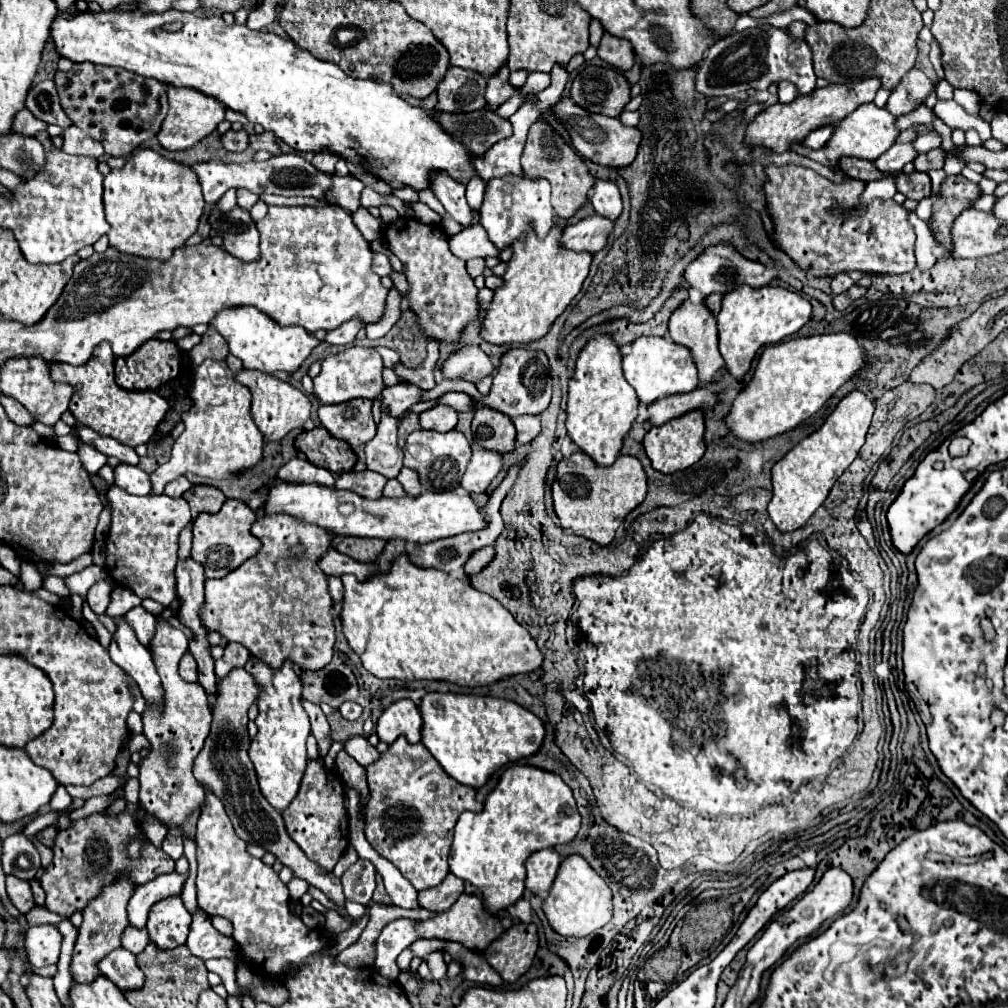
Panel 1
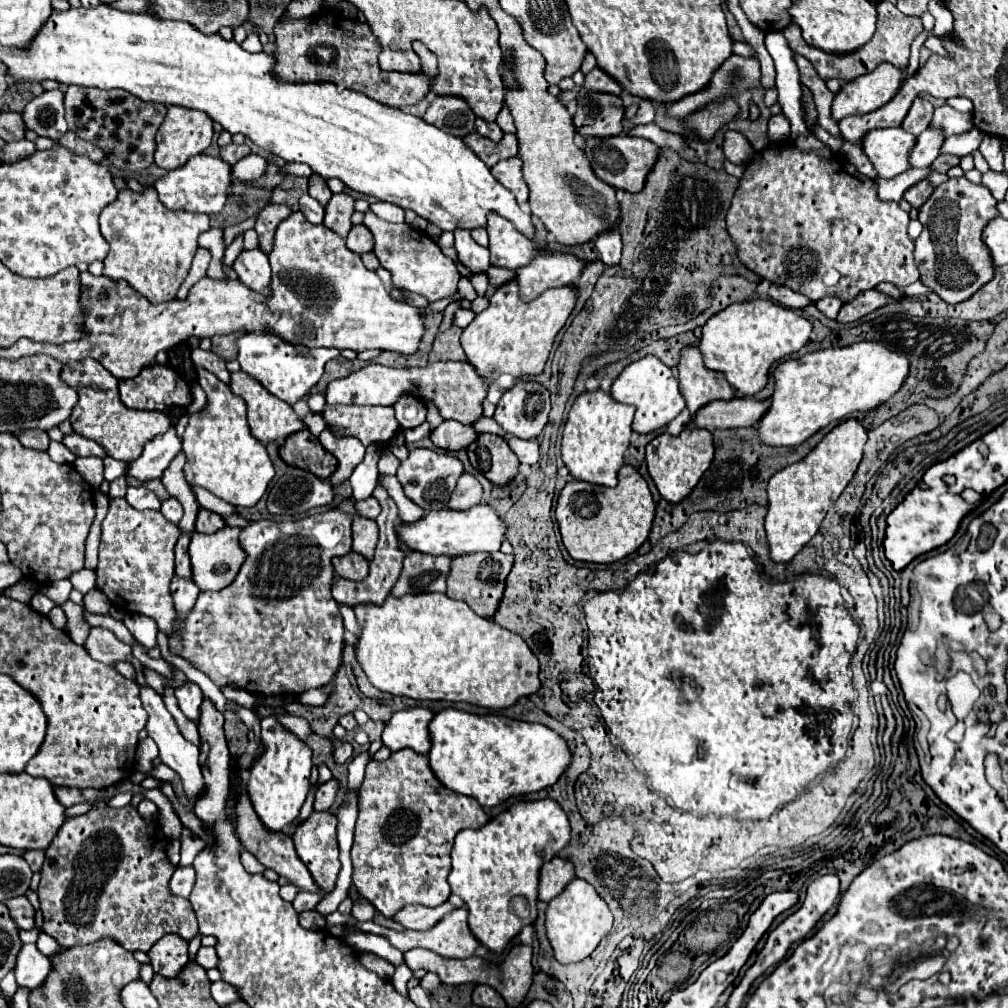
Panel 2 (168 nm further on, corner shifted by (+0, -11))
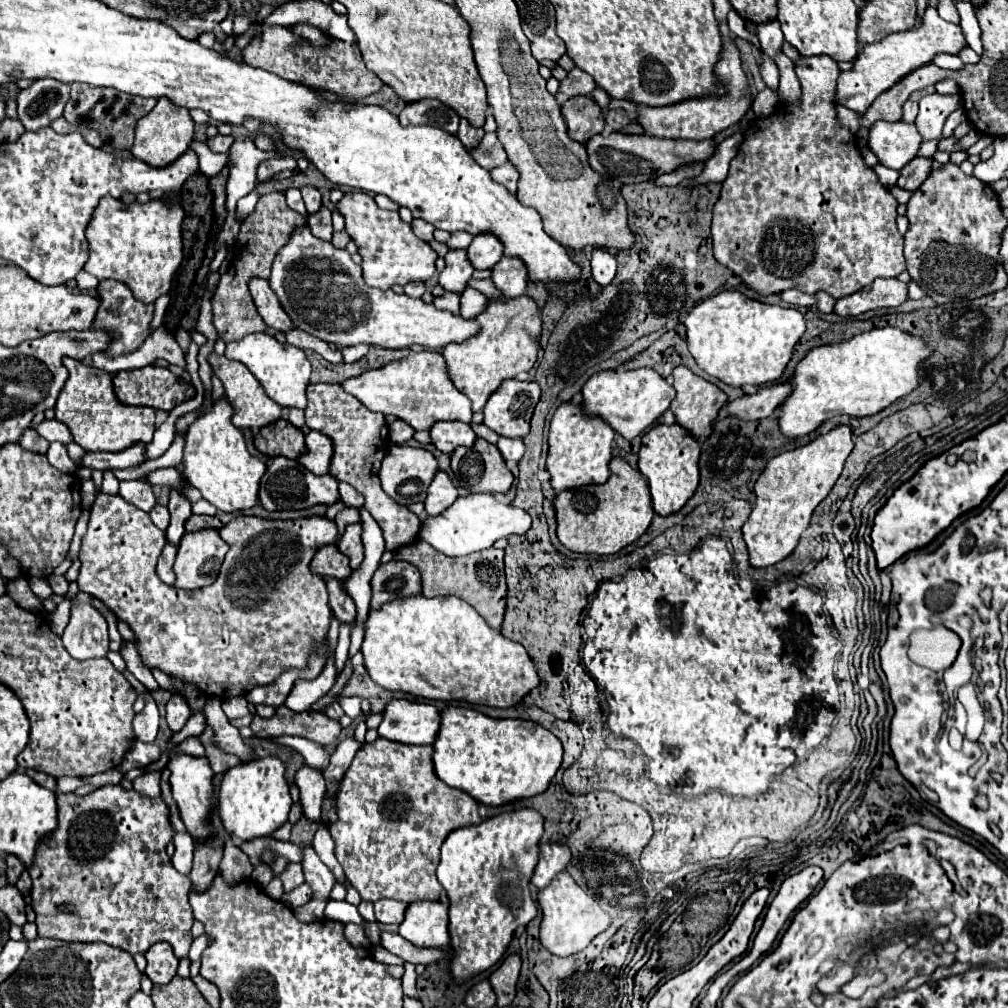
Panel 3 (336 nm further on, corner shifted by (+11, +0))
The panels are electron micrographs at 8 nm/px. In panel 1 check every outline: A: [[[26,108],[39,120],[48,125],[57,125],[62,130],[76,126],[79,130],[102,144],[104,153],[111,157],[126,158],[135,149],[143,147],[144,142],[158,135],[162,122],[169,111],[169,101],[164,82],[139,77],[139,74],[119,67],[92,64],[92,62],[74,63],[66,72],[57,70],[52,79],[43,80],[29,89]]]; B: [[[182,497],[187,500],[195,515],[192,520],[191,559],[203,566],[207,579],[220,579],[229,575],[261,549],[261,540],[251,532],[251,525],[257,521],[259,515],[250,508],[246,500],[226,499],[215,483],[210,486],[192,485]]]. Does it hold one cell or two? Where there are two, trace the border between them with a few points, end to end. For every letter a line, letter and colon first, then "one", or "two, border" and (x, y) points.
A: two, border (53, 78), (62, 110), (72, 125)
B: two, border (225, 498), (222, 505), (216, 511), (194, 514)

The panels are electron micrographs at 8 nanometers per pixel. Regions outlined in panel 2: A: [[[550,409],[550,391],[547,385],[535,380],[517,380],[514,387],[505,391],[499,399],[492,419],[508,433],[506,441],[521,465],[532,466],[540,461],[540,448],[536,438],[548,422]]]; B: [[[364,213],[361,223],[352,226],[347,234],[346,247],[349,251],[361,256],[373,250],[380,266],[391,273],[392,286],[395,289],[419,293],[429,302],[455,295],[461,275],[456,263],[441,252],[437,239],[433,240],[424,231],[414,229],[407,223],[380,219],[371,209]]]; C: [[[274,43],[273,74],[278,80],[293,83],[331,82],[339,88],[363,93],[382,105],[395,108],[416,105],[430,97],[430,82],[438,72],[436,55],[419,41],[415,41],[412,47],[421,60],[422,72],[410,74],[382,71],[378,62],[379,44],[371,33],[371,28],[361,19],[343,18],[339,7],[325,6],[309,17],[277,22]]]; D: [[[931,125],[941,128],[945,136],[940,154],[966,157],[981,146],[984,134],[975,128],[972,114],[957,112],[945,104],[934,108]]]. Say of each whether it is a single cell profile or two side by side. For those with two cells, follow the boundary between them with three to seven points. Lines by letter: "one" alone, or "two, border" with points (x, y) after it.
A: two, border (508, 435), (511, 434), (523, 439), (535, 439)
B: two, border (360, 224), (371, 234), (373, 249)
C: one
D: two, border (974, 126), (959, 133), (945, 138)

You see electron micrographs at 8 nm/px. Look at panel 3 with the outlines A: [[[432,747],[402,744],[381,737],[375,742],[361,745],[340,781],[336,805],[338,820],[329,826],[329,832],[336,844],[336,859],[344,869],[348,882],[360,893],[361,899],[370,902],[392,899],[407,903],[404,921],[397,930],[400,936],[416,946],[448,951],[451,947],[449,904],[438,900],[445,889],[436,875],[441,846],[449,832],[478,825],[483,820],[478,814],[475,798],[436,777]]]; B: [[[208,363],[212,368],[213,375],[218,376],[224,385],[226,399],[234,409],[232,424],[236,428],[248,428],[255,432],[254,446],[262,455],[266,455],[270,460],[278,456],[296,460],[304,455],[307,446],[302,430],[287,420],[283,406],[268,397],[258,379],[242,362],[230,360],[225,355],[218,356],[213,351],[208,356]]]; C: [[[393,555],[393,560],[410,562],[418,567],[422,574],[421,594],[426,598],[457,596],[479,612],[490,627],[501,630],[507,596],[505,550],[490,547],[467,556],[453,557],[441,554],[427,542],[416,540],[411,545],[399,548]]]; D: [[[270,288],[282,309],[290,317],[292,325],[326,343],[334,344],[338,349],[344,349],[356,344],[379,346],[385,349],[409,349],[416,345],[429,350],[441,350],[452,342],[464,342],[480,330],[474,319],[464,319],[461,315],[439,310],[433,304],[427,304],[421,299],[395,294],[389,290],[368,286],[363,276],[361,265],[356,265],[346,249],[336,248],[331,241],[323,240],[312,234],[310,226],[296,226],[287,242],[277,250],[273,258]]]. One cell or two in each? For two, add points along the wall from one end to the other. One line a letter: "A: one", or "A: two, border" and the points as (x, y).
A: two, border (437, 900), (416, 900), (408, 905)
B: two, border (284, 416), (263, 425), (255, 432)
C: one
D: one

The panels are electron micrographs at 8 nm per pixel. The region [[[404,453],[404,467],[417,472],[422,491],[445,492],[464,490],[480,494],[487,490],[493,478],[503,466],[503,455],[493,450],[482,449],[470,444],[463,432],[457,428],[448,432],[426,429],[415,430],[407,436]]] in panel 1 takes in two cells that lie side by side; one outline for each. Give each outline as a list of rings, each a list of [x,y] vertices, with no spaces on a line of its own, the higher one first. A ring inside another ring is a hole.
[[[457,428],[448,432],[419,429],[407,436],[406,443],[403,448],[404,467],[417,472],[422,491],[461,490],[461,479],[472,458],[473,447],[463,432],[459,432]]]
[[[474,444],[472,458],[461,479],[461,490],[474,494],[485,492],[493,478],[499,474],[502,466],[503,455],[501,453],[482,449]]]

